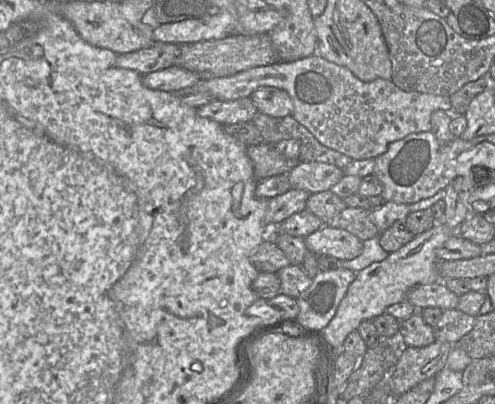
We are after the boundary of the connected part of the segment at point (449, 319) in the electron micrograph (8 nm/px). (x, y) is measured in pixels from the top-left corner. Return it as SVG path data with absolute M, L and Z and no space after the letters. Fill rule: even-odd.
M457 308L444 310L438 323L433 327L434 338L455 345L475 325L476 317Z

